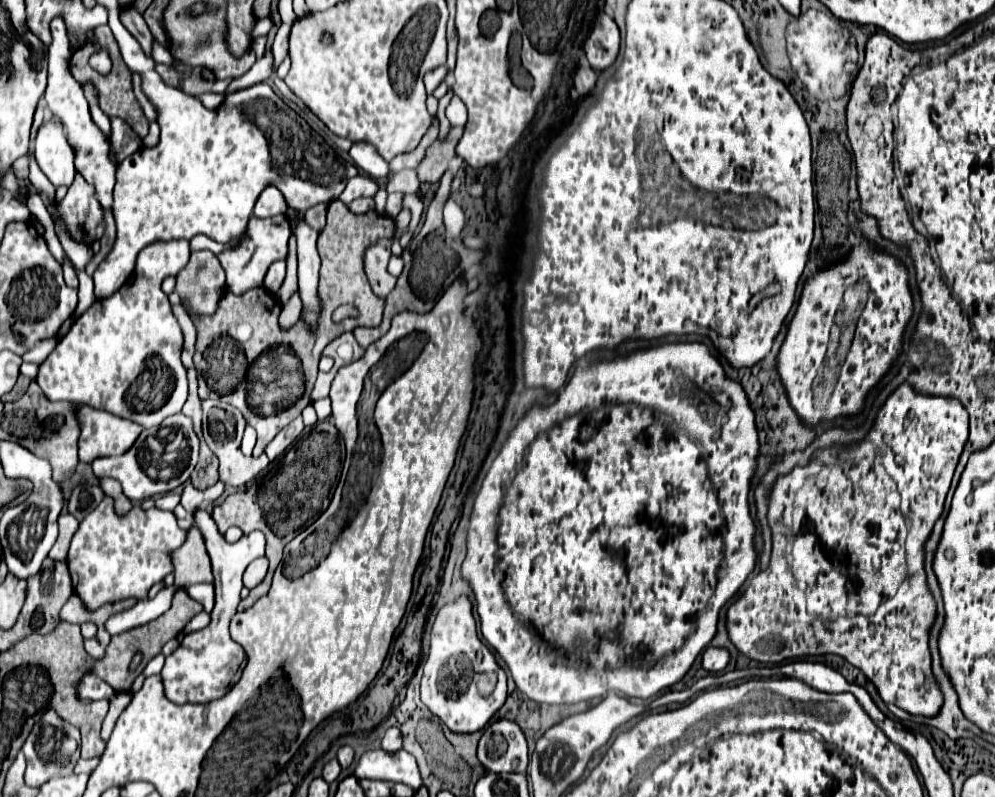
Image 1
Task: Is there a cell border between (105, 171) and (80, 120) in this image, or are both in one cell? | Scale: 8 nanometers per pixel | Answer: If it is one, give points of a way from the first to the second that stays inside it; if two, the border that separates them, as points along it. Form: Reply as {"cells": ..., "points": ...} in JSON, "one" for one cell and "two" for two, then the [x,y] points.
{"cells":"one","points":[[96,148],[82,135]]}

